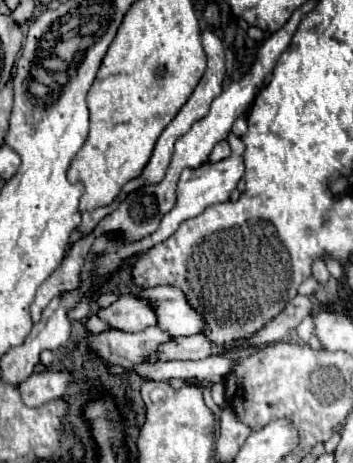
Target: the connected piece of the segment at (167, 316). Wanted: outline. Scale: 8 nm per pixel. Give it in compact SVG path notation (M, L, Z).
M156 286L142 290L146 298L154 298L158 302L158 326L178 336L194 336L204 332L204 316L192 308L184 296L184 292L176 286Z

